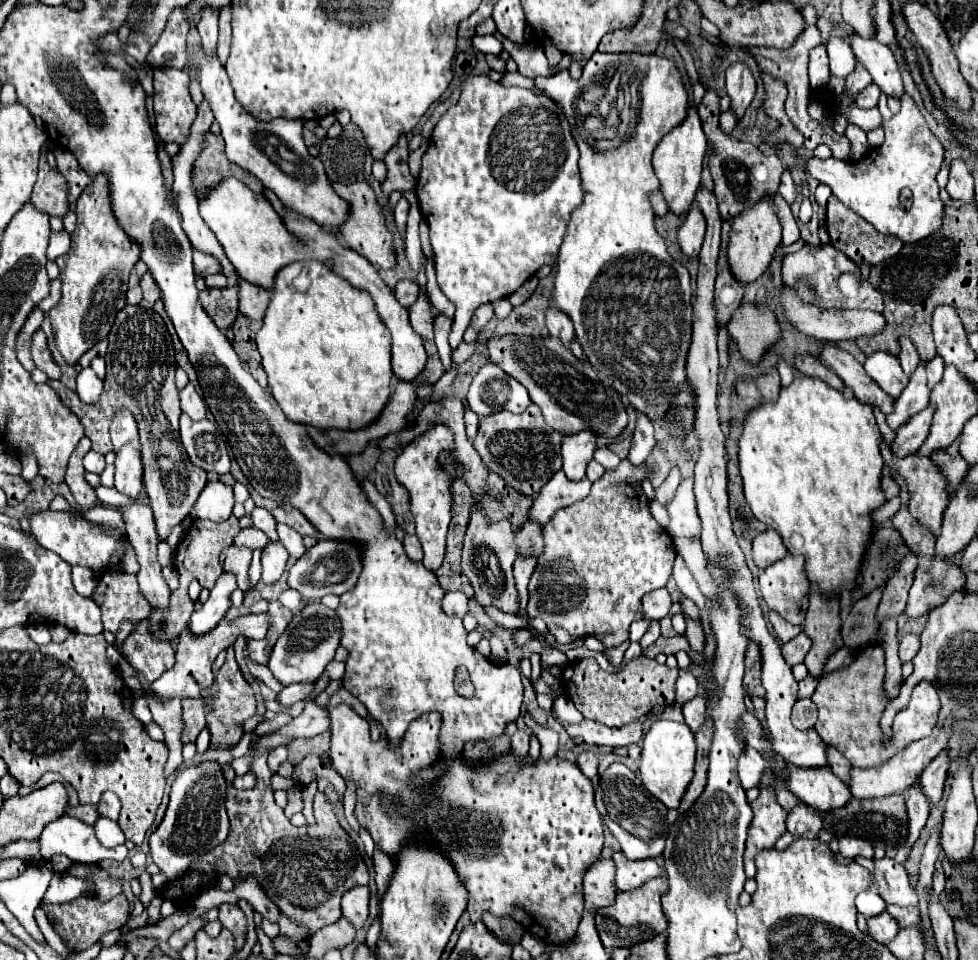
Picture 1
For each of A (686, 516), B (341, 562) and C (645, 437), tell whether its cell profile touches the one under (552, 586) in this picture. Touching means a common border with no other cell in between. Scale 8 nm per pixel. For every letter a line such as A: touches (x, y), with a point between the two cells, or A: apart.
A: touches (669, 535)
B: apart
C: touches (633, 464)

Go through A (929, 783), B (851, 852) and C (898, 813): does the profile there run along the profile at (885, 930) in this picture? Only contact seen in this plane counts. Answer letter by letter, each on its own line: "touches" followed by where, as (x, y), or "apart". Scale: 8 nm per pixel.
A: apart
B: apart
C: apart

